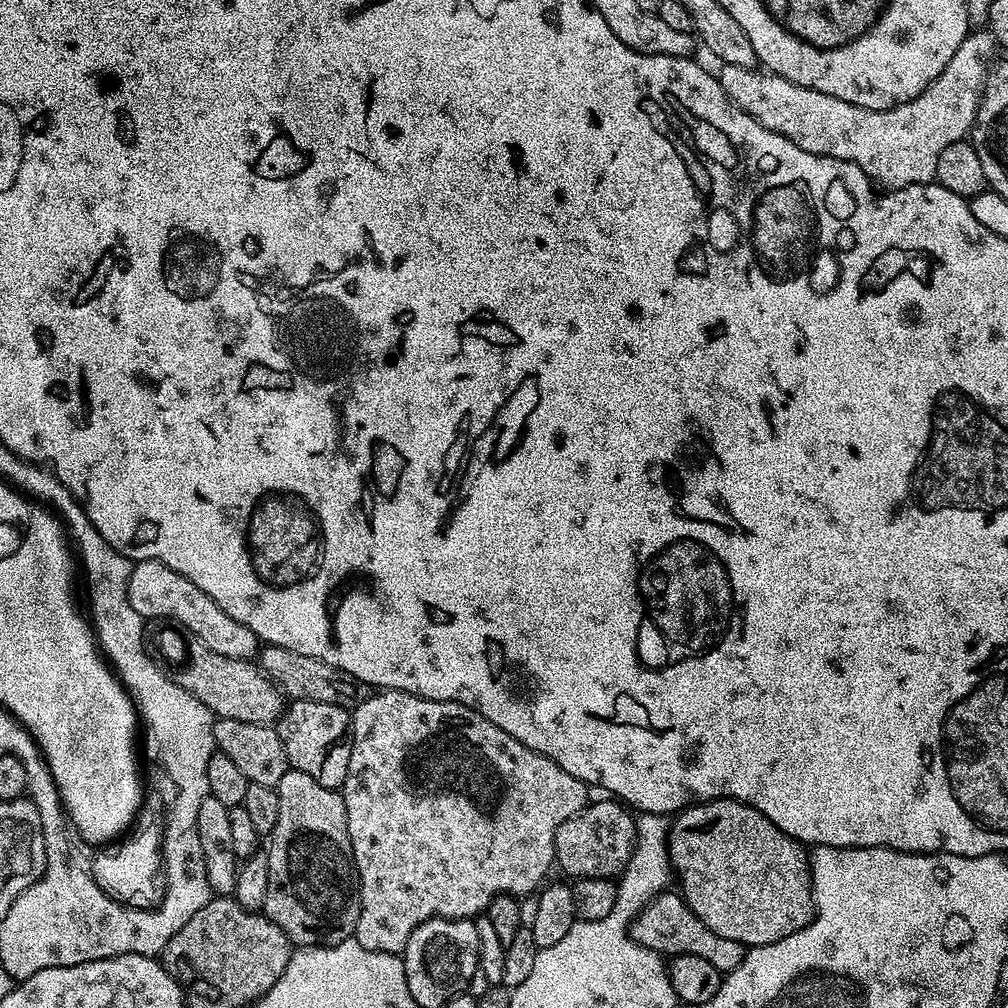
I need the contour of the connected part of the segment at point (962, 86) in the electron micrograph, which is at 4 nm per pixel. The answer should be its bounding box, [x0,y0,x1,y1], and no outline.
[718,31,997,190]

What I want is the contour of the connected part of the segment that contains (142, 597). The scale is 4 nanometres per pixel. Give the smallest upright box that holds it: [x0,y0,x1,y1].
[128,560,262,660]

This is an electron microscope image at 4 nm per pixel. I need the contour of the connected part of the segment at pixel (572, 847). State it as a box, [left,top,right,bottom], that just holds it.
[554,798,636,880]

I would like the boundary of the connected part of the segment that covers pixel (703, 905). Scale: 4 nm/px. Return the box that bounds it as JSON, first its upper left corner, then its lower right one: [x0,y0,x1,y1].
[668,798,816,946]

